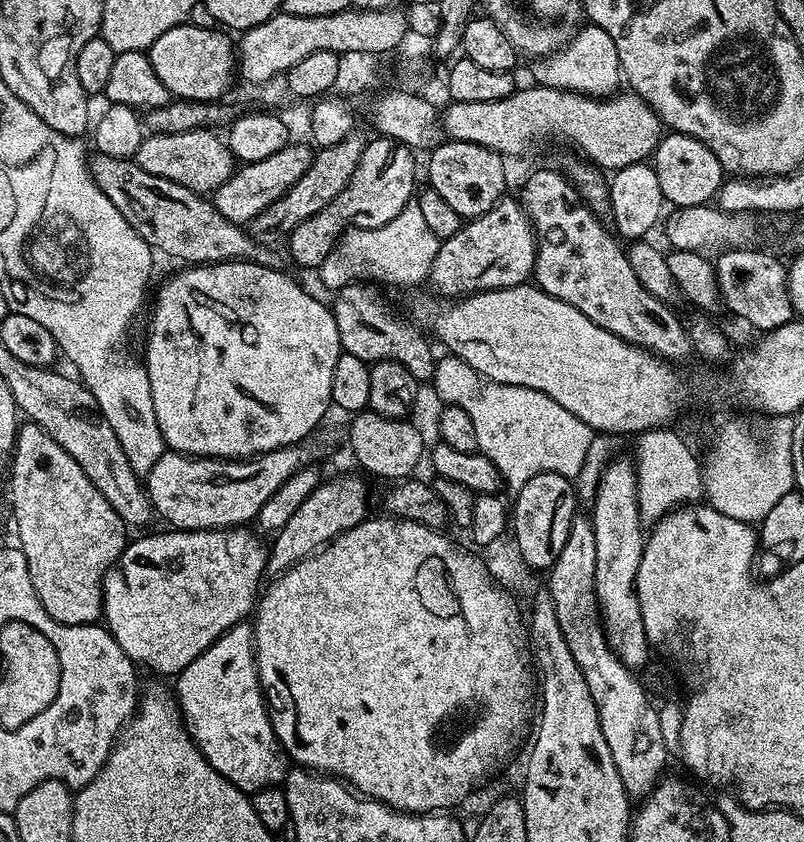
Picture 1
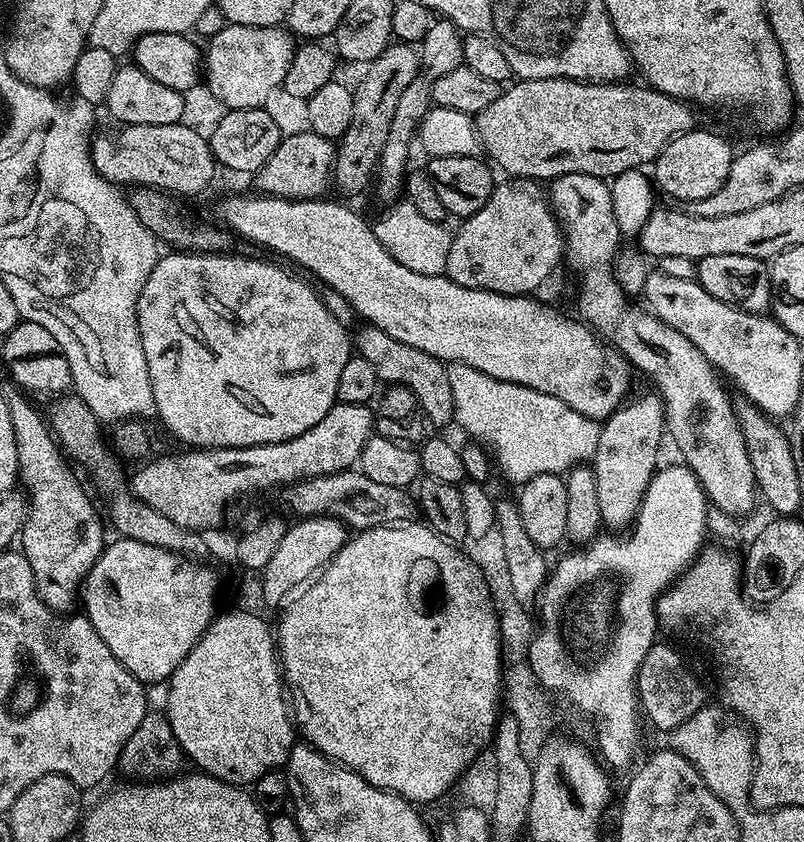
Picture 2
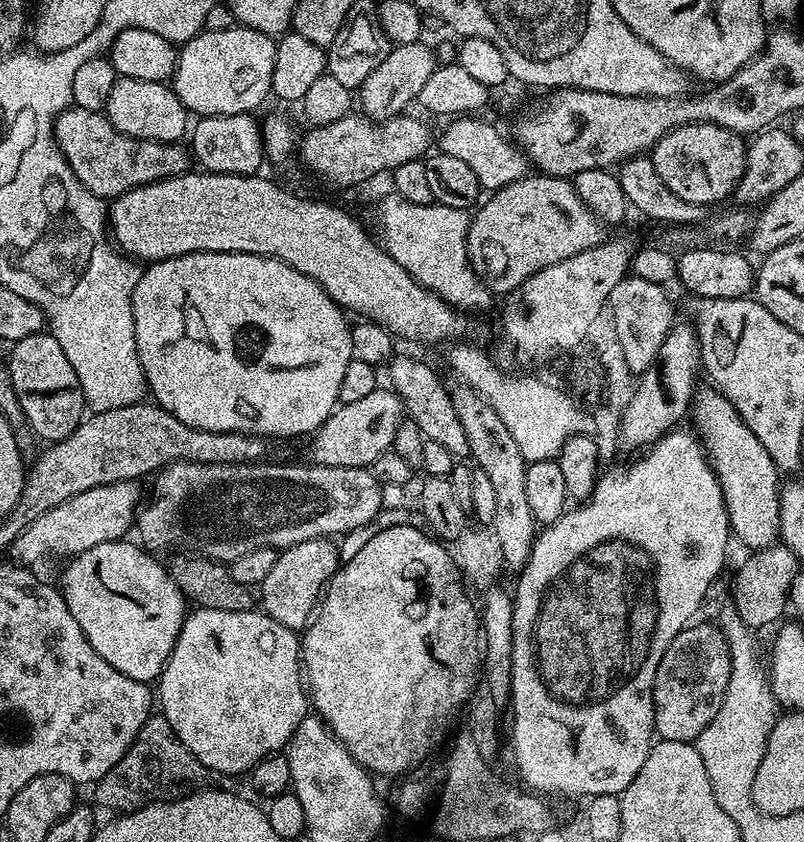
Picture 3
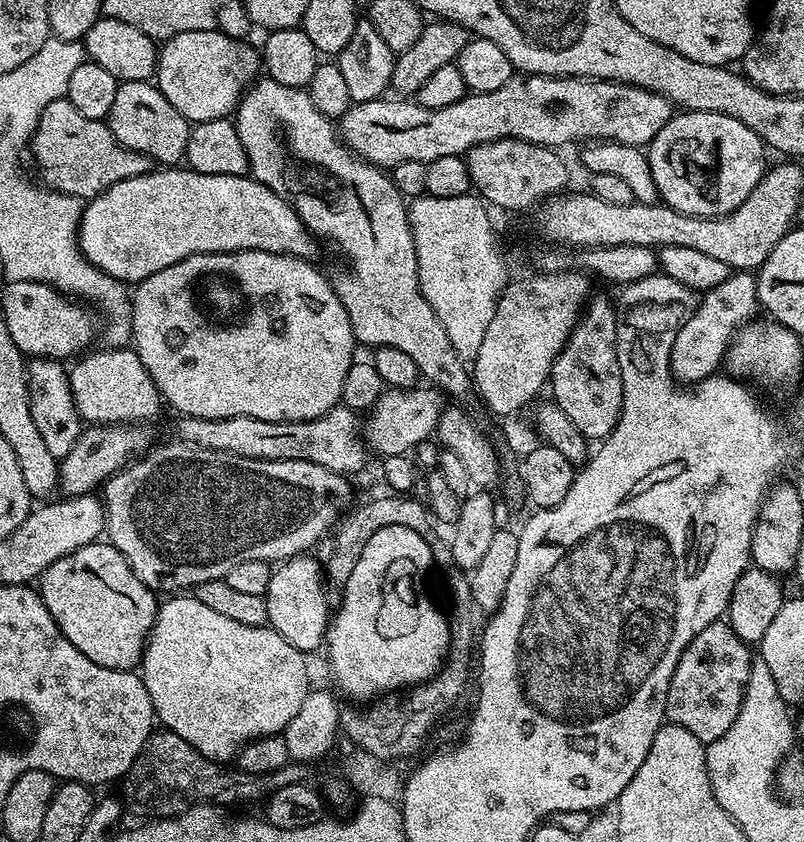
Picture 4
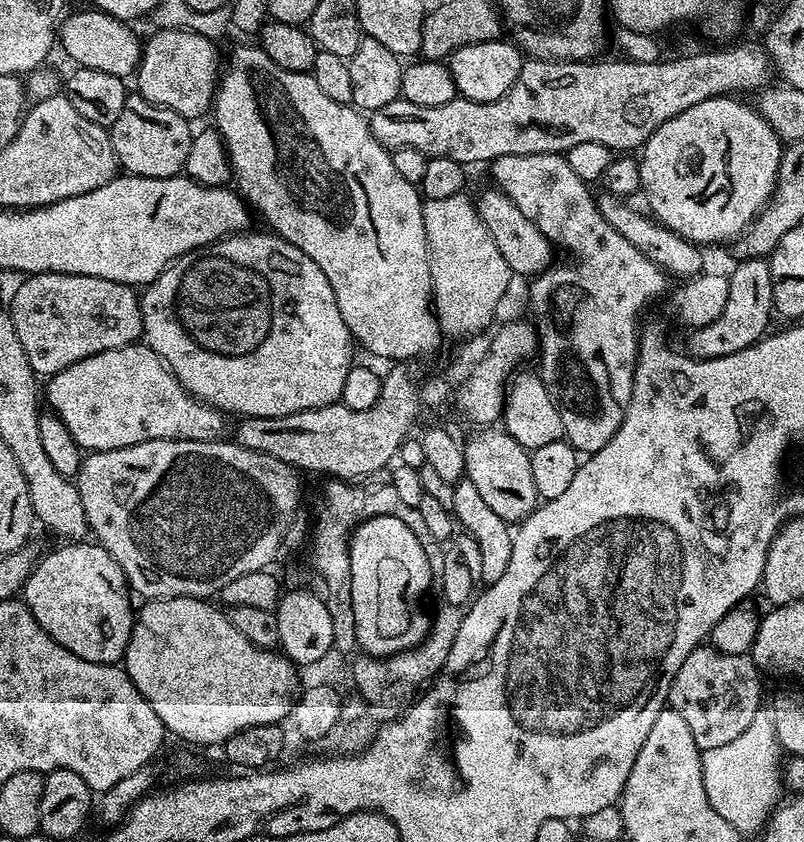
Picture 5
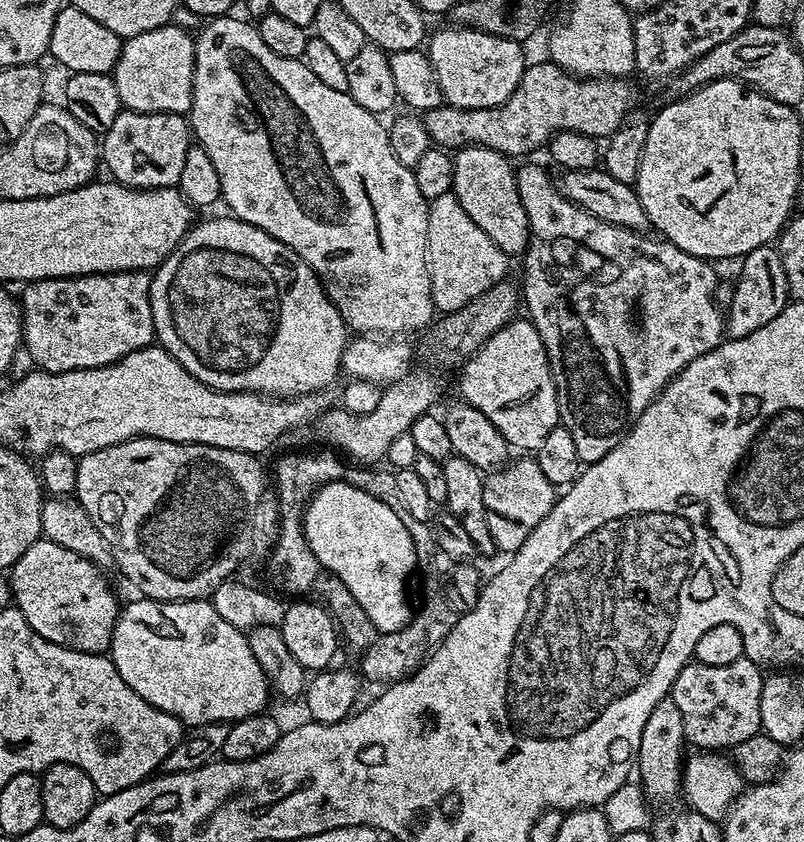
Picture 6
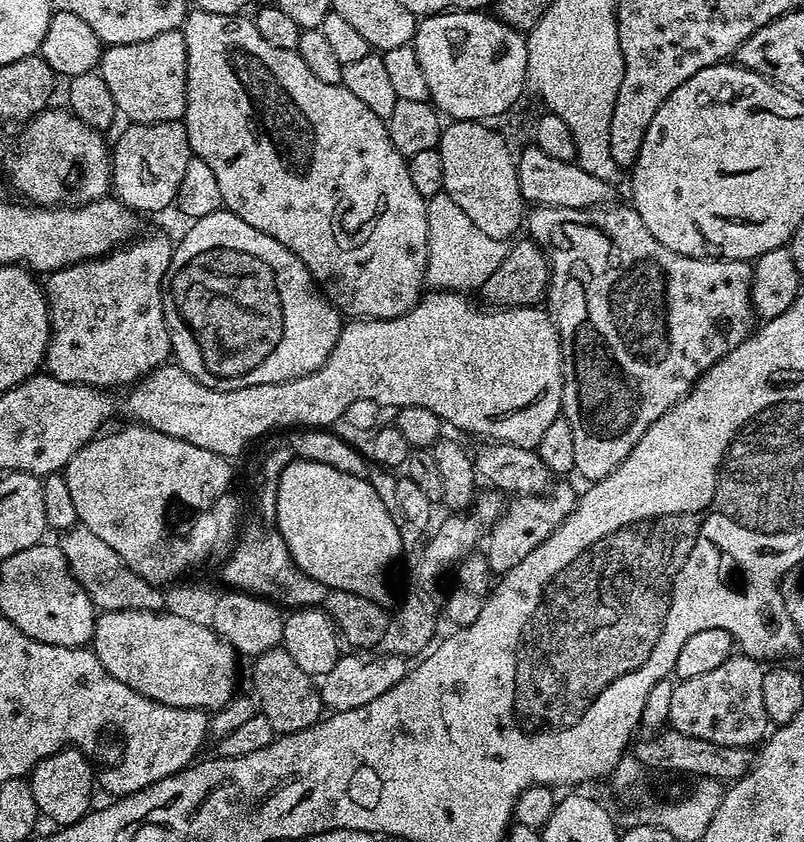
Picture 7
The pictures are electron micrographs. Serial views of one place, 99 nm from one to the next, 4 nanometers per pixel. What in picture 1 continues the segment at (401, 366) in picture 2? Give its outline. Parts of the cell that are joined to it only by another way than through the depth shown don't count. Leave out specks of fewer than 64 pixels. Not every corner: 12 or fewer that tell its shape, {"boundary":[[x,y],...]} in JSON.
{"boundary":[[364,282],[331,301],[341,349],[431,381],[425,333]]}

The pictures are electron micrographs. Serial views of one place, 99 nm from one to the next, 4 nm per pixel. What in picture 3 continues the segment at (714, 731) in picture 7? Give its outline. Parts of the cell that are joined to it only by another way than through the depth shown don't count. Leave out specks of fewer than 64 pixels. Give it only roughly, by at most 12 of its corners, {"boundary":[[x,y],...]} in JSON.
{"boundary":[[693,622],[654,674],[655,735],[693,743],[718,714],[732,659]]}

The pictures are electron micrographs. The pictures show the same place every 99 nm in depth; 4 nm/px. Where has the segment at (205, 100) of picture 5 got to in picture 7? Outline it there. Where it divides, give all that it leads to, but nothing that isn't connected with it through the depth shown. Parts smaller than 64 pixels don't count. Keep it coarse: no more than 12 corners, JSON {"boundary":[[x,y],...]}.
{"boundary":[[183,31],[109,44],[98,71],[133,124],[183,121]]}

